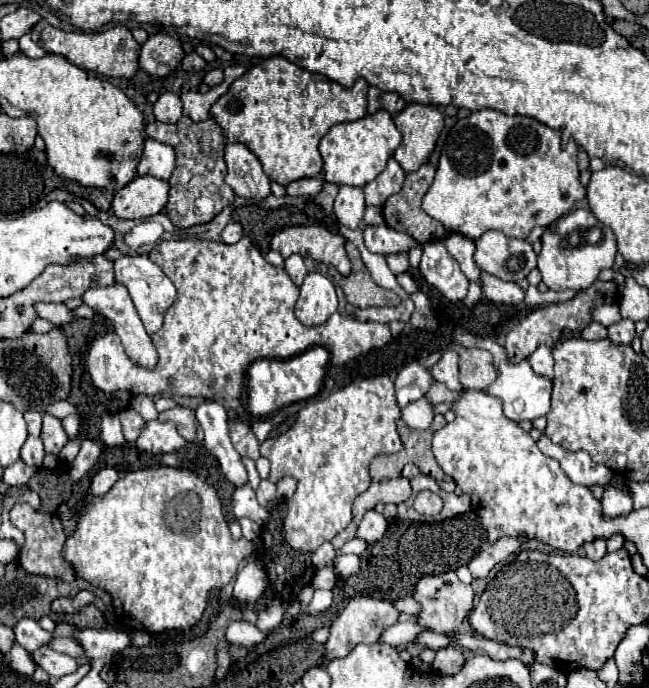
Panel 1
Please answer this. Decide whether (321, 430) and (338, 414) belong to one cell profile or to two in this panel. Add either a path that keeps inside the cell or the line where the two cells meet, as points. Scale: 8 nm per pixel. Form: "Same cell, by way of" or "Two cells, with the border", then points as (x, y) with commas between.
Same cell, by way of (323, 433)

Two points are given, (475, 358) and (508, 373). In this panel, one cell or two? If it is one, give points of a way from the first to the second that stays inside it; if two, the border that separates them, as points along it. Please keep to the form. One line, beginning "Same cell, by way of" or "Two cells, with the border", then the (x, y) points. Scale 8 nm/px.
Two cells, with the border (457, 350), (462, 349), (462, 347), (475, 347), (488, 350), (493, 355), (493, 364), (497, 369), (498, 376), (497, 379), (486, 389), (486, 391)

